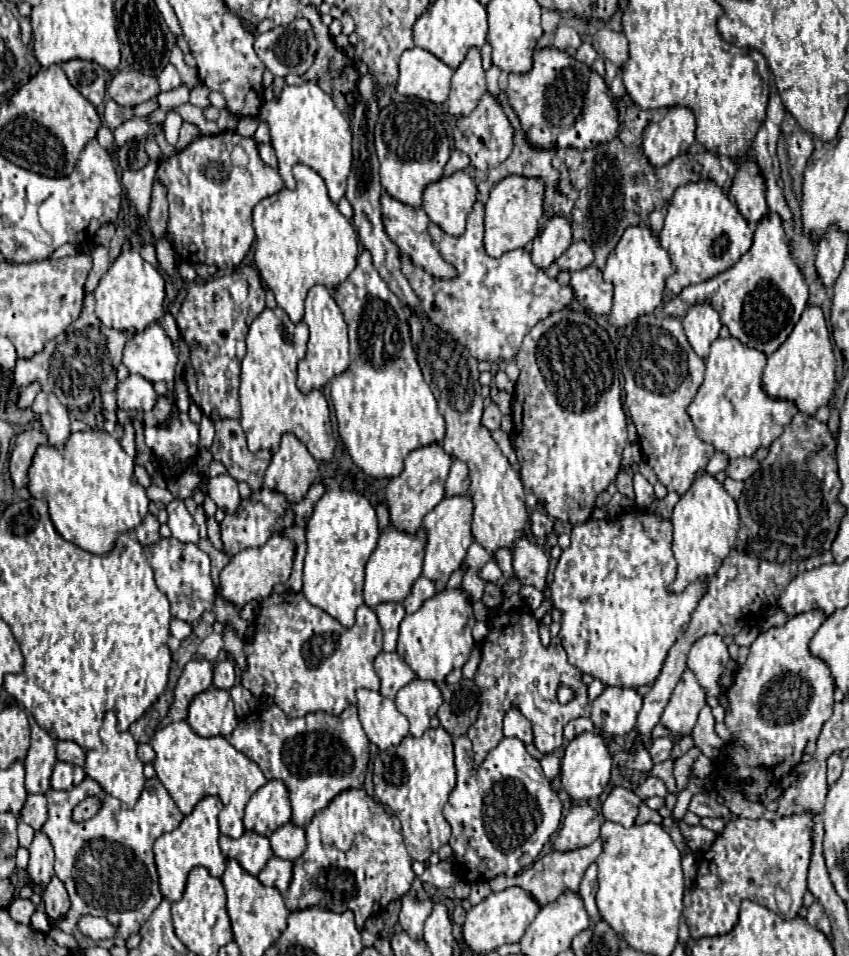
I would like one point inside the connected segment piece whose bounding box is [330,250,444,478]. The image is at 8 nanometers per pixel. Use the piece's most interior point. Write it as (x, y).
(384, 409)

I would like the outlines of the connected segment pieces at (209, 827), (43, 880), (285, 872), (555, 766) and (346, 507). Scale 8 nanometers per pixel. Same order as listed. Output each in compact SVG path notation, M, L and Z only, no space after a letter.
M204 796L196 808L184 816L184 820L180 822L180 826L168 834L162 834L156 842L154 842L154 856L156 856L156 866L158 866L158 874L160 874L160 890L162 896L176 902L182 898L184 894L184 884L186 884L186 876L192 868L196 866L204 866L212 872L212 876L220 878L224 874L226 868L226 858L220 852L218 846L218 814L222 810L222 802L218 796Z
M38 830L28 850L30 850L30 862L28 862L30 882L46 886L48 878L52 878L54 874L54 850L48 836Z
M272 856L264 866L264 870L258 874L258 878L266 886L276 886L280 892L286 892L292 880L292 862Z
M556 754L542 756L540 764L542 764L542 770L544 770L544 774L546 774L548 780L554 780L558 776L558 772L560 772L560 758Z
M334 478L324 480L326 492L314 506L314 514L306 526L306 562L304 562L304 596L310 604L322 608L342 626L354 626L354 614L364 604L364 566L378 542L376 512L368 498L352 490L344 490Z

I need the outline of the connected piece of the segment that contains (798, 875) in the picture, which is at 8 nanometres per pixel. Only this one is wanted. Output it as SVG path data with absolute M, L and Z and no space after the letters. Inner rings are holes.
M802 812L786 818L770 820L746 820L736 818L724 826L716 836L710 850L702 856L696 886L690 894L690 906L684 908L684 922L690 928L692 940L704 936L728 934L738 922L738 906L744 898L770 908L782 918L794 918L802 906L806 892L808 866L812 856L812 812ZM776 888L790 894L792 904L786 912L780 912L776 902Z

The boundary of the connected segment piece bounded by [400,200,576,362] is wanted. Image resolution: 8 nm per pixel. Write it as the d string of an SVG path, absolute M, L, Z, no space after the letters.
M476 200L470 210L466 232L462 236L450 236L436 224L430 224L428 232L440 256L456 268L456 278L434 278L424 268L414 266L408 256L400 254L402 274L420 298L428 318L478 360L512 360L520 350L522 338L532 326L536 326L536 322L562 310L576 298L570 284L562 286L556 278L548 278L544 270L534 266L530 252L524 248L504 253L500 258L486 254L482 246L484 204L480 200Z

